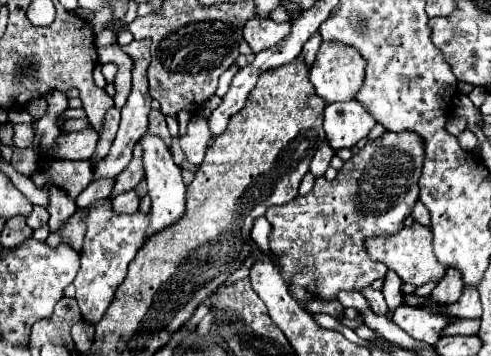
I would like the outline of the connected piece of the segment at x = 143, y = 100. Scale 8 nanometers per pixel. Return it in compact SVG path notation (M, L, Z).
M141 39L141 41L131 41L129 45L122 46L122 50L133 59L133 87L131 87L131 93L129 93L129 99L127 99L127 105L123 107L121 111L121 125L119 125L119 131L117 131L117 137L111 145L111 151L109 155L97 163L95 167L95 173L93 177L95 179L101 179L101 177L117 177L125 167L127 163L131 163L131 157L133 157L133 149L137 145L137 141L141 139L141 135L147 131L147 123L149 123L149 111L151 111L151 95L149 95L149 83L147 83L147 67L151 63L151 53L149 53L149 45L151 41L149 39Z

